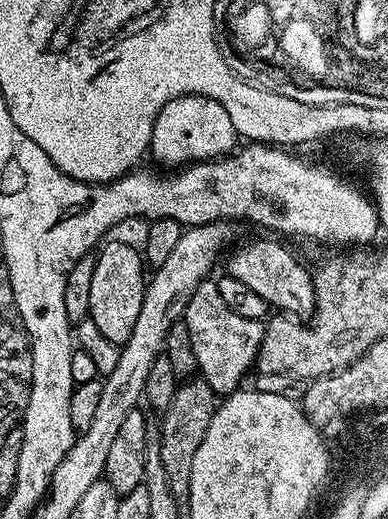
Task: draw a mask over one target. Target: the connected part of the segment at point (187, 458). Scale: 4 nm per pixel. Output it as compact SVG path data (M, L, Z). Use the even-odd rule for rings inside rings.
M188 378L177 383L174 398L170 398L170 406L163 409L164 421L160 424L160 437L158 437L162 470L166 470L170 490L178 501L184 502L188 499L194 454L198 454L198 446L202 446L202 438L206 438L210 418L214 418L217 407L216 391L202 378Z

